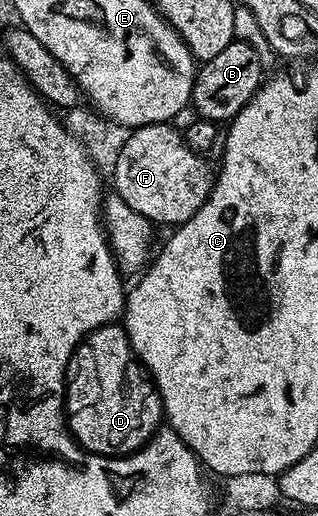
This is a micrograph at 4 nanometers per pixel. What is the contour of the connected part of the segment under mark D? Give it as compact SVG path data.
M114 322L97 328L86 335L73 352L66 368L63 410L70 435L86 452L98 453L101 456L129 455L156 435L164 417L161 396L152 377L135 356L122 325Z

